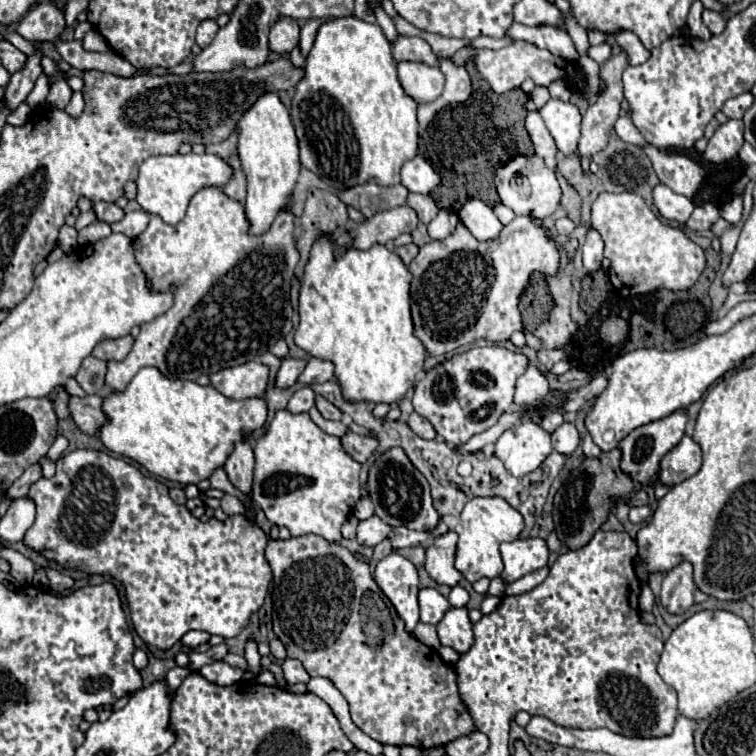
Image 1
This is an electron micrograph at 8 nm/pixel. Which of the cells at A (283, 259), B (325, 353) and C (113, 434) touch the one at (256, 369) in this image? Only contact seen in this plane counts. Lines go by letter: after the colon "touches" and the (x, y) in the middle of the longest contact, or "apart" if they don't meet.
A: touches (234, 366)
B: apart
C: touches (232, 397)

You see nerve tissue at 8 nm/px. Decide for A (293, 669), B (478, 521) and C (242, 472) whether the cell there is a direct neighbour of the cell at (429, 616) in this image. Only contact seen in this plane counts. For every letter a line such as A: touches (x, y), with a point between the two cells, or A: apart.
A: apart
B: apart
C: apart

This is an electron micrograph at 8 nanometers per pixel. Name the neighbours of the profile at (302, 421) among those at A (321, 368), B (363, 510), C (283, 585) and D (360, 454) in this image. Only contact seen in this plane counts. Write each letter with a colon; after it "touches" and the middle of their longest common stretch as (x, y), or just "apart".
A: apart
B: touches (356, 504)
C: touches (316, 535)
D: touches (346, 452)

